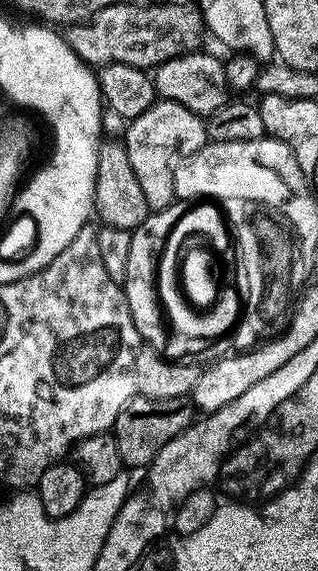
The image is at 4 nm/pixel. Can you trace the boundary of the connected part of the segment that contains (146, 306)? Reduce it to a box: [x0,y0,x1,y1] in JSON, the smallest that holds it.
[122,199,189,349]

